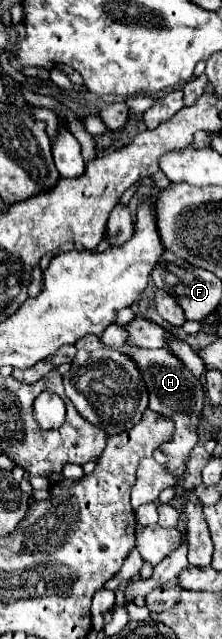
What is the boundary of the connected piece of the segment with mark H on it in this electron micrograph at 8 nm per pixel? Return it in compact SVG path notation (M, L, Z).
M111 323L103 333L101 333L101 343L103 347L121 351L123 355L127 355L137 369L141 371L141 379L147 387L149 393L149 409L163 415L165 419L171 419L175 423L175 431L171 435L171 439L167 443L161 445L161 451L169 457L169 461L165 463L165 469L177 479L177 483L181 483L185 479L185 469L187 469L187 461L191 457L193 447L199 443L199 435L197 435L197 425L199 425L199 417L203 413L205 407L205 391L203 391L203 381L199 377L195 377L181 361L179 357L169 349L169 347L159 347L159 349L145 349L145 347L137 347L137 345L129 345L129 335L125 325L117 325Z

